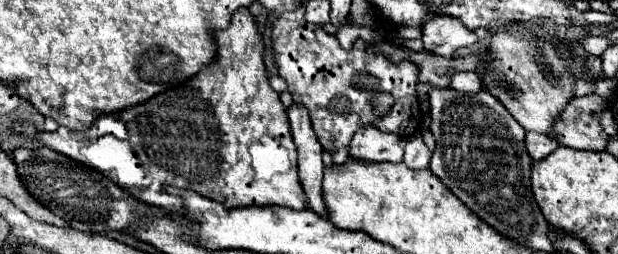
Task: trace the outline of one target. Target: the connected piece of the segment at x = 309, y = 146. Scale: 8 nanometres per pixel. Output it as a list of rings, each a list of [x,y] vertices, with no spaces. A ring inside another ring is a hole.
[[[292,104],[288,108],[288,118],[292,138],[298,148],[298,172],[302,188],[308,196],[308,206],[320,216],[326,216],[326,208],[322,204],[322,146],[314,134],[314,128],[310,126],[310,112],[306,112],[304,106]]]

